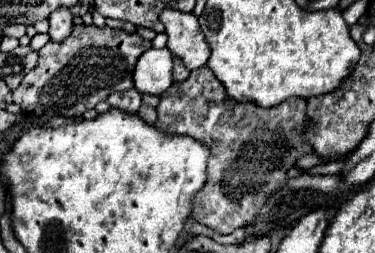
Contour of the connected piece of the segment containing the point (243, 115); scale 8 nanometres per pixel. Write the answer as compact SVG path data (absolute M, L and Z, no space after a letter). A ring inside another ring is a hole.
M208 66L192 70L186 80L174 82L162 94L162 100L158 104L156 126L174 134L188 134L208 144L212 152L206 170L208 180L206 180L206 188L202 188L202 192L194 198L192 218L222 234L230 234L242 226L248 226L260 214L268 198L288 182L288 170L296 168L298 158L316 154L312 144L308 142L312 120L308 118L304 98L288 98L272 108L262 108L254 102L236 102L226 94L222 82L214 76L214 72Z

